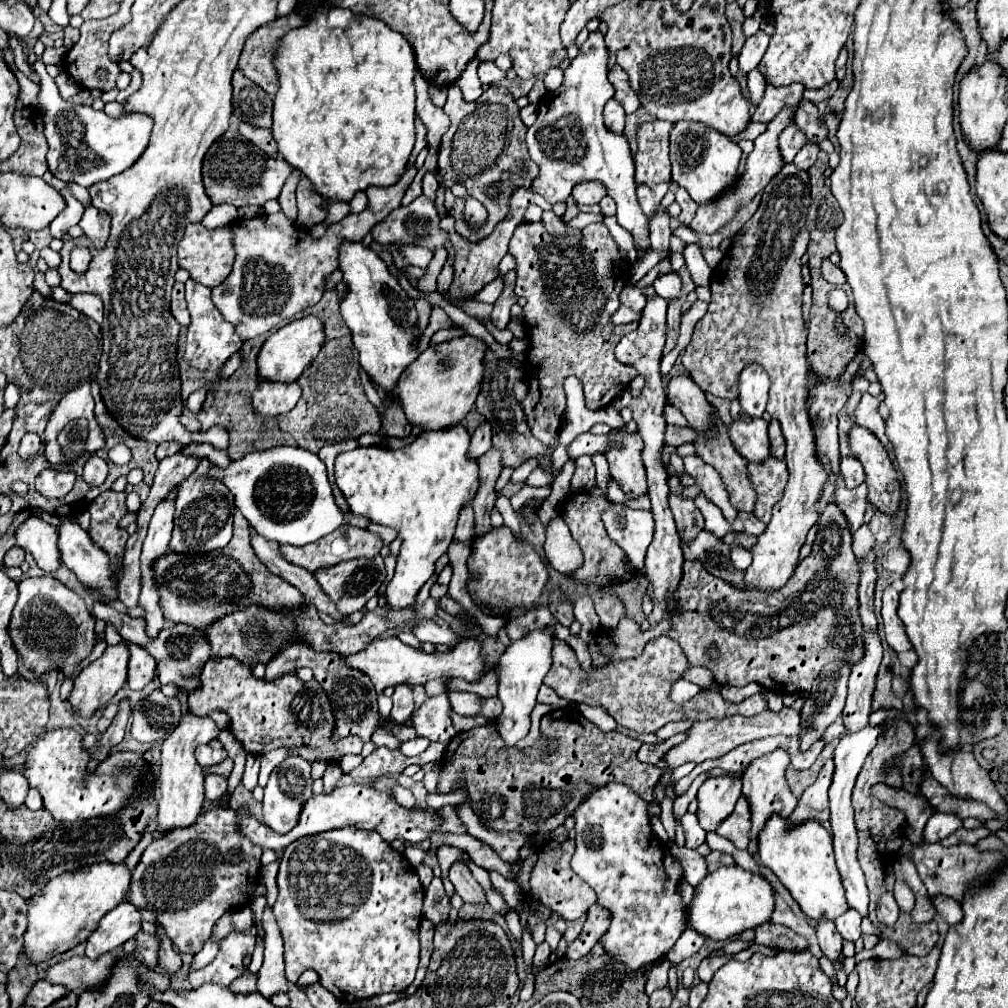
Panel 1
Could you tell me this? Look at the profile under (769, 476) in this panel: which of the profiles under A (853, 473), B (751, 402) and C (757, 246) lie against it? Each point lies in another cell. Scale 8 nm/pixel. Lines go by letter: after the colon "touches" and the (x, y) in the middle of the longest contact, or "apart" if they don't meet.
A: apart
B: apart
C: touches (783, 491)

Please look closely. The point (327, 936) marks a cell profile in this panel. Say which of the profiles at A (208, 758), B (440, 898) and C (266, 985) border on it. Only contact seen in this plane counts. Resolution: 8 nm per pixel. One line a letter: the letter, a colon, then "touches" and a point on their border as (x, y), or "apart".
A: apart
B: touches (423, 902)
C: touches (283, 944)

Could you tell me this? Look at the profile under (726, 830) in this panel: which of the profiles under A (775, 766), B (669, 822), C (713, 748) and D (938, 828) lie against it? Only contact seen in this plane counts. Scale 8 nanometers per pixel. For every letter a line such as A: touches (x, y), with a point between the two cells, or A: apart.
A: touches (751, 818)
B: apart
C: apart
D: apart

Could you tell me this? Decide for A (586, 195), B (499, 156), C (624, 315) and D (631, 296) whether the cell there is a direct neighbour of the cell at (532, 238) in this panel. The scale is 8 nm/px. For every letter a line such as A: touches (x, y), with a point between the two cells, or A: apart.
A: apart
B: apart
C: touches (619, 323)
D: touches (620, 292)

